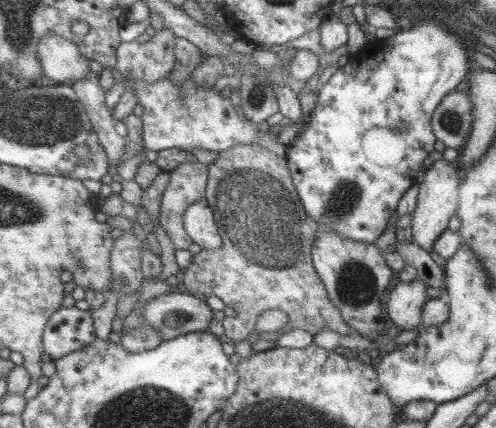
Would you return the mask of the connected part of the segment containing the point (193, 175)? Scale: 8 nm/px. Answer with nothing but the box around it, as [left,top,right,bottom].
[159,162,208,250]

